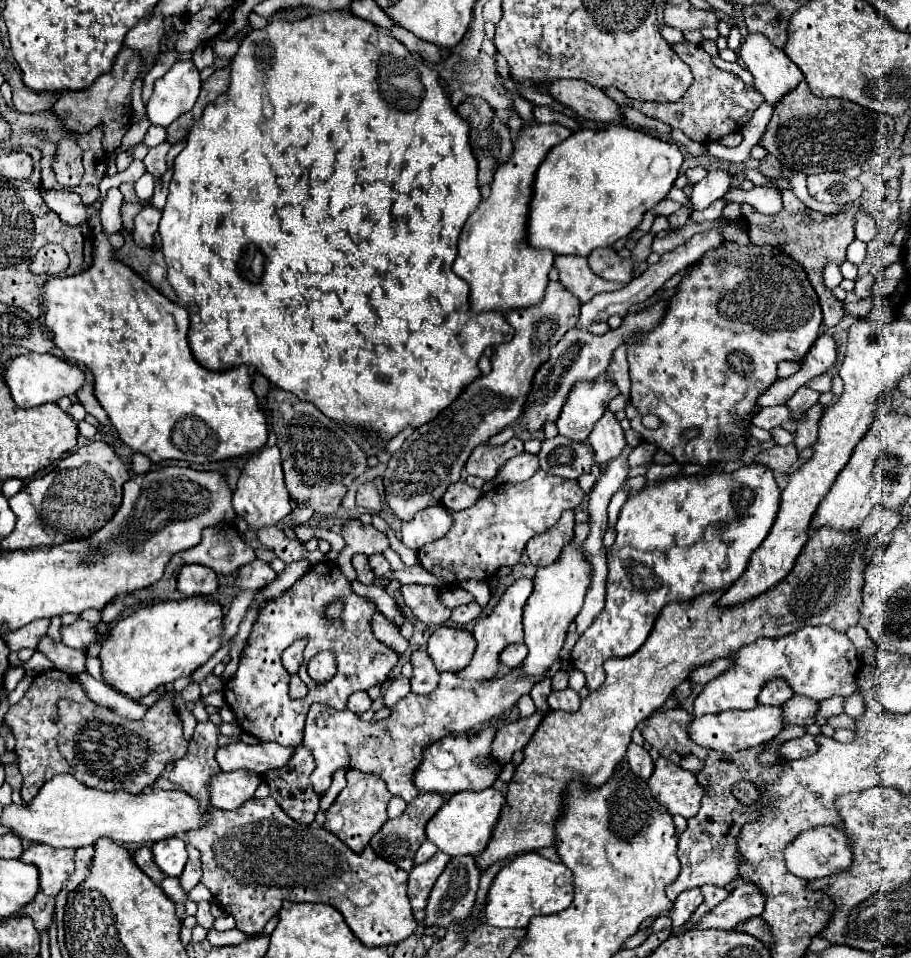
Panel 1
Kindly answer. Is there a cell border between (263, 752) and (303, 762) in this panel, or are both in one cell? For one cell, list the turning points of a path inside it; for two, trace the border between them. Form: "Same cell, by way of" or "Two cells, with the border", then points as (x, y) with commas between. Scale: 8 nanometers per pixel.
Two cells, with the border (262, 776), (265, 775), (267, 771), (285, 767), (285, 765), (290, 761), (290, 756), (293, 756), (294, 752), (298, 749), (298, 746)

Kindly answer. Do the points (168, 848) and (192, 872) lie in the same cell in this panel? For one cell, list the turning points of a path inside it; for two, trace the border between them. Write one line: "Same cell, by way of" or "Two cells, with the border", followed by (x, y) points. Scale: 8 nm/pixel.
Two cells, with the border (179, 877), (181, 876), (181, 873), (183, 872), (183, 869), (185, 868), (185, 865), (188, 861), (188, 851), (186, 845)

